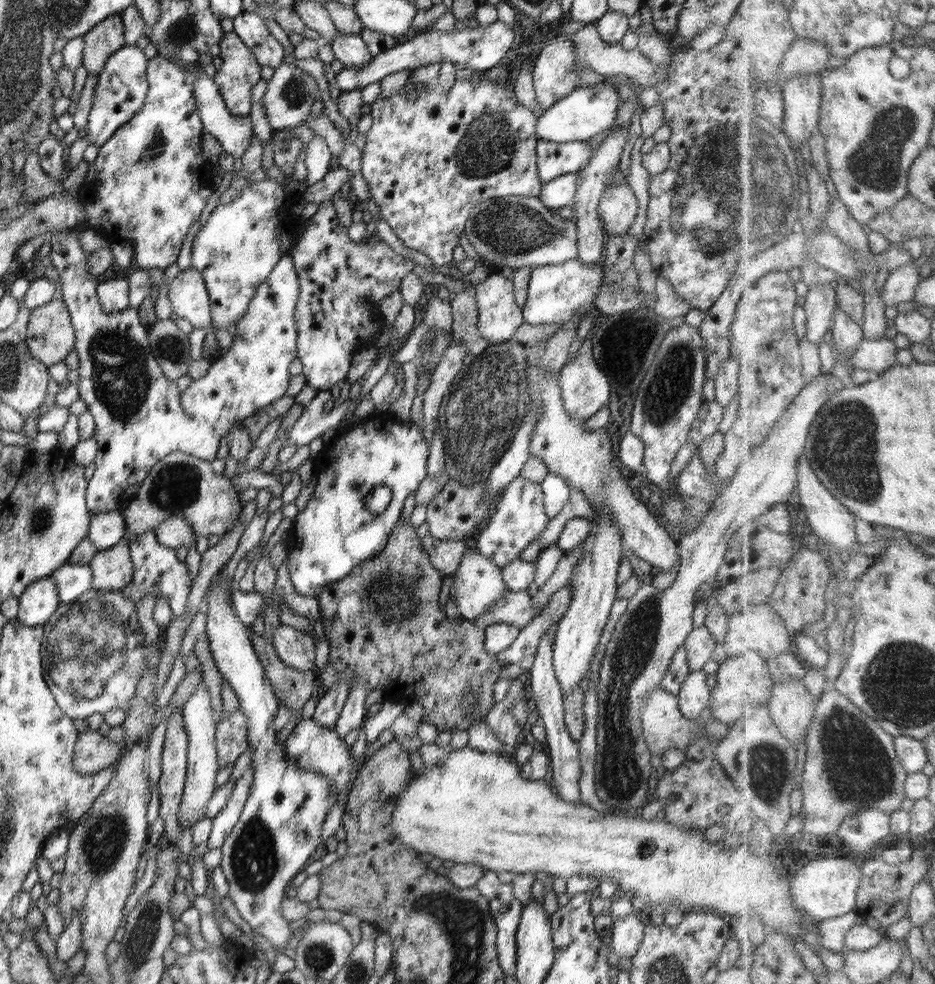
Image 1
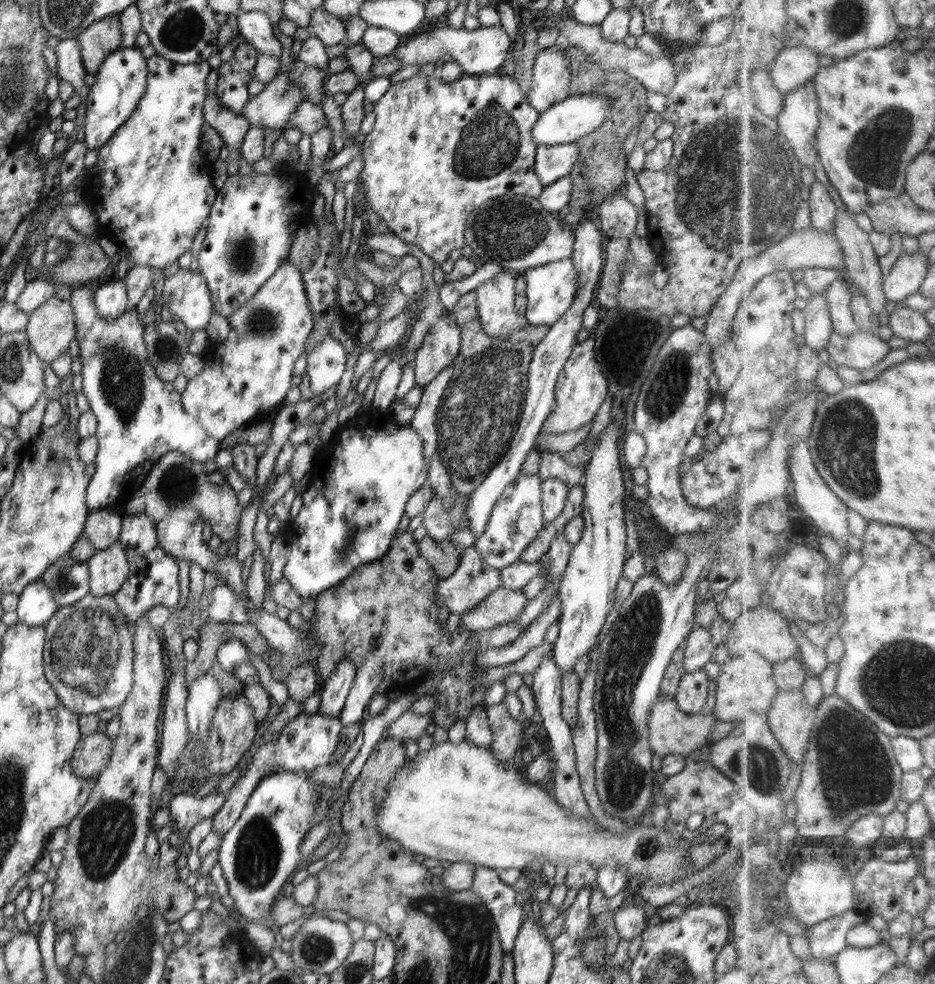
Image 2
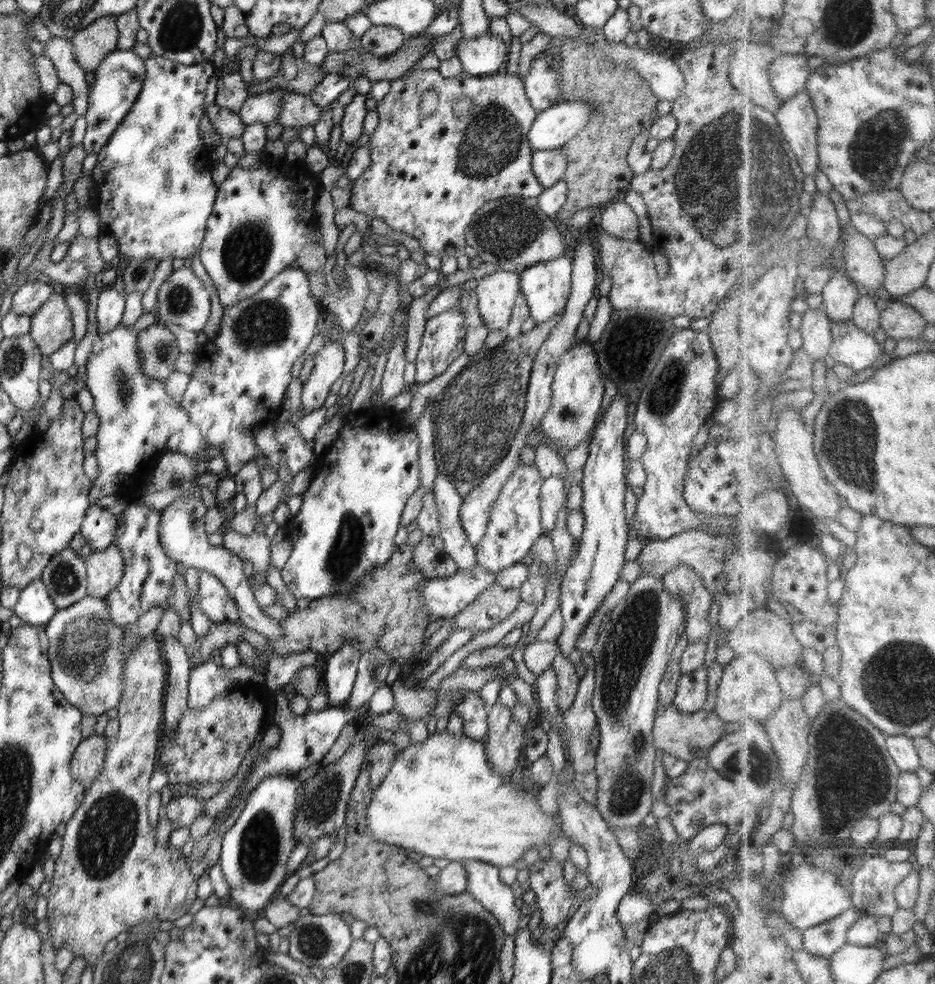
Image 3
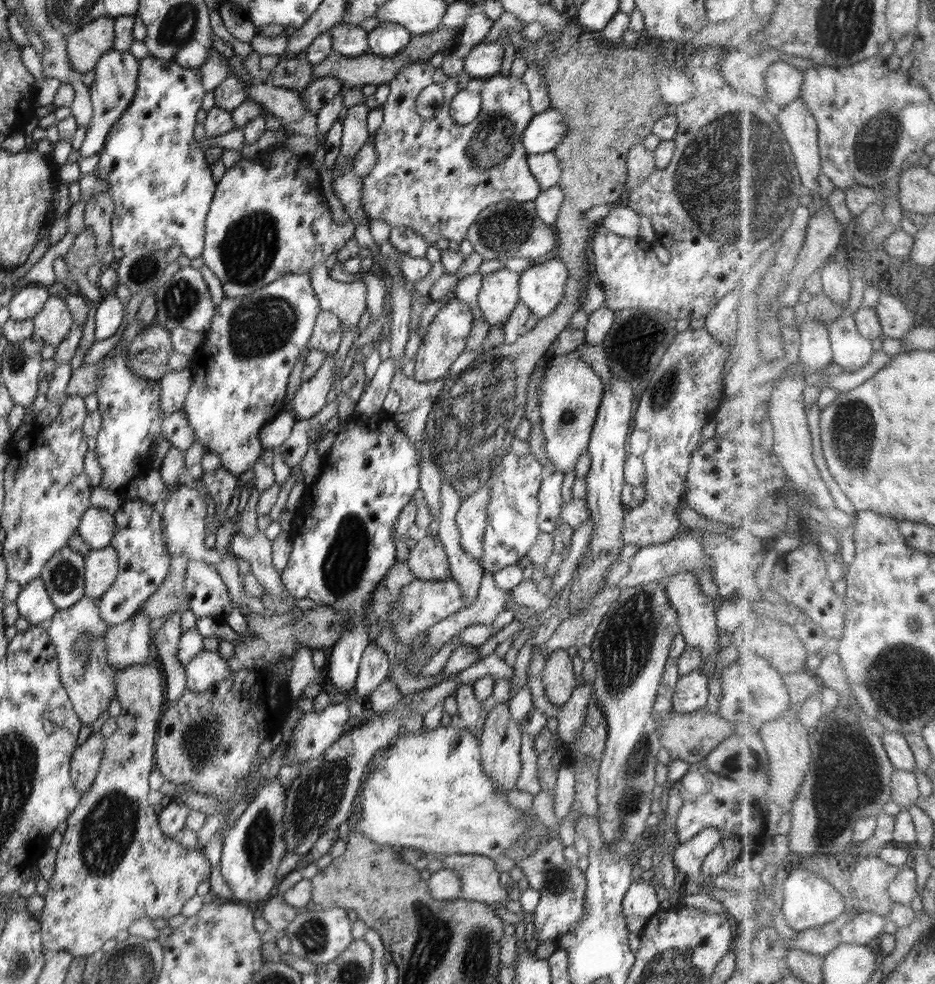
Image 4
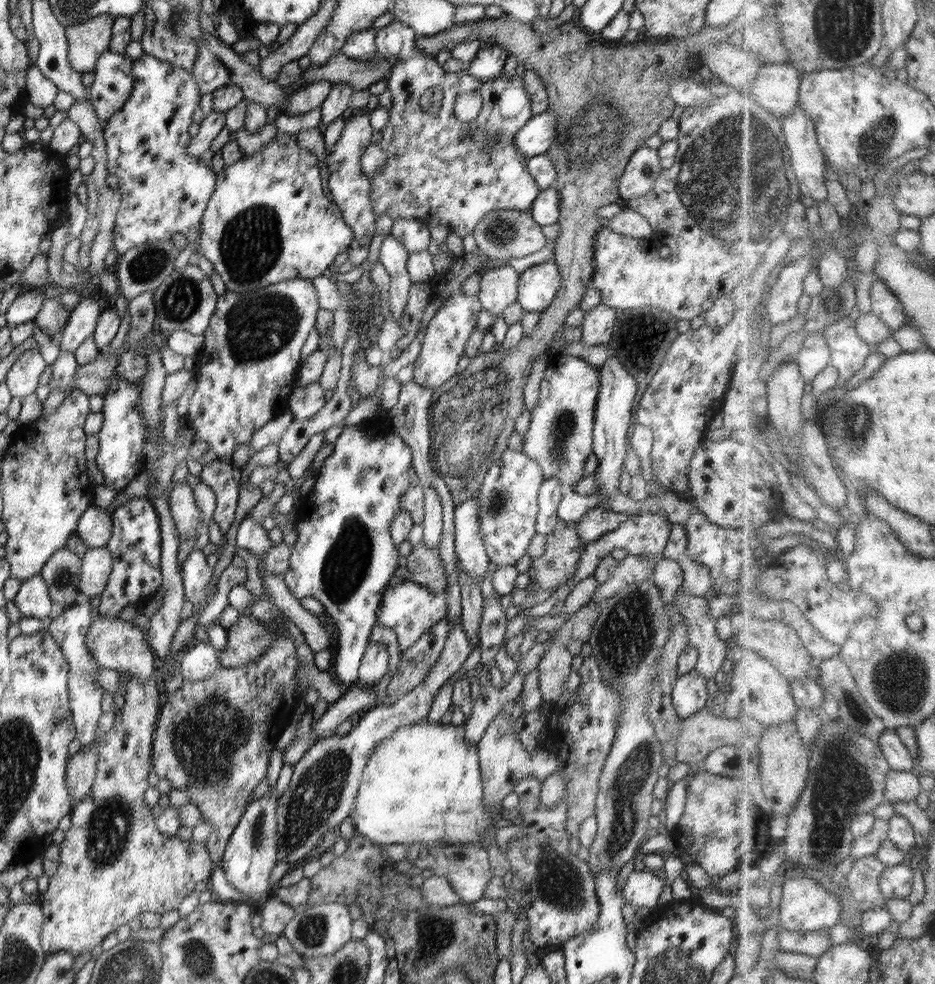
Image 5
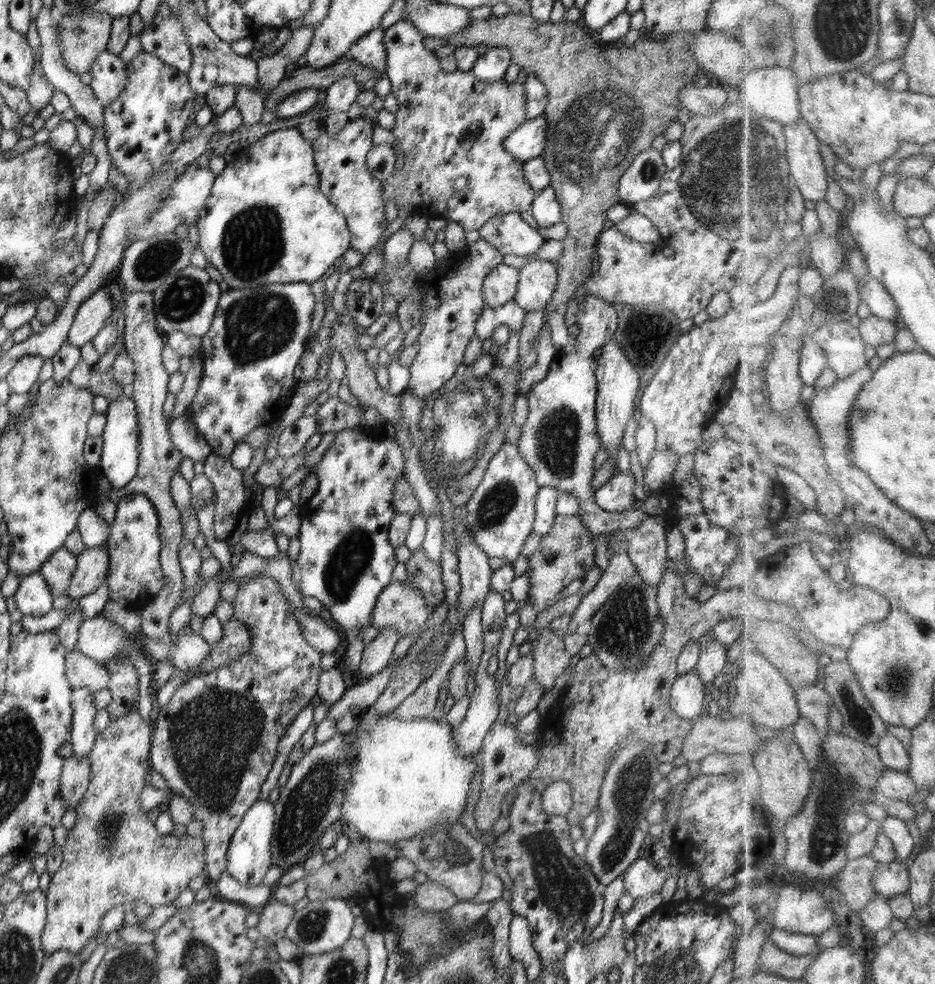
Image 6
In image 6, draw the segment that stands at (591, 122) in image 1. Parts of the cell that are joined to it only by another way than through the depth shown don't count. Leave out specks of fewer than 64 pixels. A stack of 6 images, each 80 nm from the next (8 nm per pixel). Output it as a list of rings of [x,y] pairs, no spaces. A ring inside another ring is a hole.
[[[546,116],[527,120],[516,128],[502,147],[514,160],[524,164],[541,157],[546,146]]]

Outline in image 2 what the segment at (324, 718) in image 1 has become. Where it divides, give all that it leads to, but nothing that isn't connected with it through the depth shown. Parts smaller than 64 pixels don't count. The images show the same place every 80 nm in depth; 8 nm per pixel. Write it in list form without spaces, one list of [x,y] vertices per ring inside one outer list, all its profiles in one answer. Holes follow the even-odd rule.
[[[340,661],[332,674],[325,679],[324,690],[320,692],[318,715],[339,717],[353,685],[357,668],[351,661]]]

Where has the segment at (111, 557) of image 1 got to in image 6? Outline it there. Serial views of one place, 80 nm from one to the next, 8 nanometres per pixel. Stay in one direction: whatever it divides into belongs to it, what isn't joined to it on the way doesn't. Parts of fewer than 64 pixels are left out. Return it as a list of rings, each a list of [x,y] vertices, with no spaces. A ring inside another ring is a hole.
[[[88,548],[77,555],[76,571],[70,579],[66,596],[77,601],[100,588],[109,570],[109,554],[107,550]]]

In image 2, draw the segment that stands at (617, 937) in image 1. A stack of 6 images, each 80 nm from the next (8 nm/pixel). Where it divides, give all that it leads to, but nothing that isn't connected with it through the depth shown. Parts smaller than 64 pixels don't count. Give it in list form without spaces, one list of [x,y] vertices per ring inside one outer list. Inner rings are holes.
[[[640,895],[632,905],[619,907],[613,911],[615,928],[622,940],[631,940],[638,936],[647,927],[644,921],[644,909],[646,900],[644,895]]]

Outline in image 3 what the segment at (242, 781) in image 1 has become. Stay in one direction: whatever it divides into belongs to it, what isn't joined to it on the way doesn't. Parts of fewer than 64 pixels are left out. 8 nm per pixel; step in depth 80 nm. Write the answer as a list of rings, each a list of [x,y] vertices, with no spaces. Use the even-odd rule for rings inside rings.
[[[279,697],[275,708],[273,723],[280,729],[280,741],[277,746],[261,754],[254,763],[251,775],[241,794],[247,795],[251,790],[270,775],[291,774],[314,763],[321,763],[322,759],[332,748],[332,744],[345,726],[347,717],[345,708],[330,708],[320,712],[307,711],[297,716],[290,711],[288,697]]]

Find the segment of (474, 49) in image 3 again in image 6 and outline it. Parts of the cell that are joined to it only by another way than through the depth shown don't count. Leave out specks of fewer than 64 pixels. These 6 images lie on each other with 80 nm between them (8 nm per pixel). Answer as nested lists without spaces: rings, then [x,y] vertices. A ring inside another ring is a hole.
[[[487,47],[484,54],[476,59],[470,71],[482,82],[502,81],[512,60],[509,50],[502,47]]]

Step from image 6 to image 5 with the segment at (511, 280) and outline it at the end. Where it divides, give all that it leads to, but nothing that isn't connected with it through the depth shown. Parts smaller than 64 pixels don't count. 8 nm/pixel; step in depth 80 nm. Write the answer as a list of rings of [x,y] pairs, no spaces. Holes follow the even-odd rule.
[[[510,265],[488,269],[479,281],[477,297],[490,314],[502,314],[517,301],[519,273]]]

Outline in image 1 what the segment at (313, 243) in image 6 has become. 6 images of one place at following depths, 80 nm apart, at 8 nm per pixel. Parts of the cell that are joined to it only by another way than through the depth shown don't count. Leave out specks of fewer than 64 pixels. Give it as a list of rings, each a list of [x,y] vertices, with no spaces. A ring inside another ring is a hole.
[[[263,180],[260,182],[252,182],[250,187],[241,189],[240,191],[234,190],[231,186],[222,194],[216,208],[210,214],[206,224],[201,226],[200,231],[196,234],[194,240],[192,240],[192,248],[191,248],[191,266],[196,270],[199,270],[199,273],[202,275],[204,279],[209,297],[211,302],[211,321],[213,327],[215,328],[226,328],[229,331],[234,328],[235,324],[246,314],[247,306],[250,304],[254,293],[257,291],[257,288],[268,278],[268,275],[271,273],[271,270],[276,266],[276,263],[280,260],[281,254],[279,253],[279,248],[281,247],[281,243],[277,240],[277,236],[281,231],[293,232],[293,228],[298,224],[298,221],[301,220],[299,216],[294,215],[292,213],[292,209],[294,204],[298,204],[299,200],[302,200],[303,193],[301,194],[286,194],[284,192],[285,185],[280,182],[276,183],[276,180]]]

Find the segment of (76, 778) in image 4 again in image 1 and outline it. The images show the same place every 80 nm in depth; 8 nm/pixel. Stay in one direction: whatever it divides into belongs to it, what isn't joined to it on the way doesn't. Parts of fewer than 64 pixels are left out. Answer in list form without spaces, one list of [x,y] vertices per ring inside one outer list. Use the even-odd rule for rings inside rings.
[[[88,730],[78,735],[73,746],[74,768],[83,775],[96,775],[107,772],[123,750],[117,743],[97,730]]]

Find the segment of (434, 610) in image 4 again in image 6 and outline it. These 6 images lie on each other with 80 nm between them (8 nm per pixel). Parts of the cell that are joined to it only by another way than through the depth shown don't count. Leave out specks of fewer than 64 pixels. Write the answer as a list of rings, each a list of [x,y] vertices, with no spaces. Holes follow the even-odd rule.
[[[394,581],[376,599],[370,626],[377,630],[394,627],[403,639],[420,633],[434,610],[426,606],[422,594],[414,586]]]

